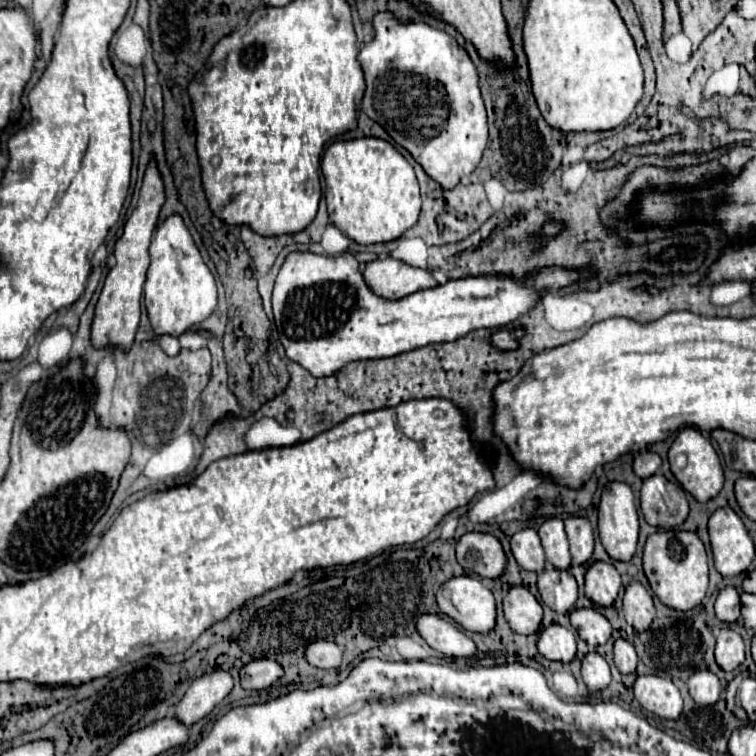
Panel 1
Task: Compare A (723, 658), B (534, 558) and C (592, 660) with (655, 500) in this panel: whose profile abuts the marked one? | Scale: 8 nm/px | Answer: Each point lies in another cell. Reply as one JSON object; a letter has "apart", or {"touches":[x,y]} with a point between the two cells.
{"A":"apart","B":"apart","C":"apart"}

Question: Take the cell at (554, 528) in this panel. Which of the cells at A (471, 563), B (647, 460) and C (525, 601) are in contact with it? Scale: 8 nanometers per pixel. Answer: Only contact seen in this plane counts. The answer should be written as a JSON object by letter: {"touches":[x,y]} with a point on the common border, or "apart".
{"A":"apart","B":"apart","C":"apart"}

